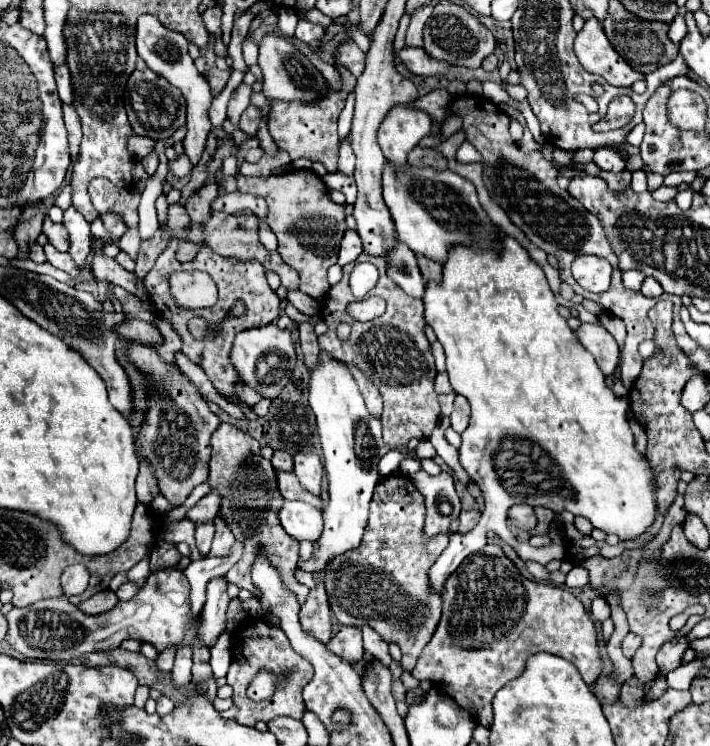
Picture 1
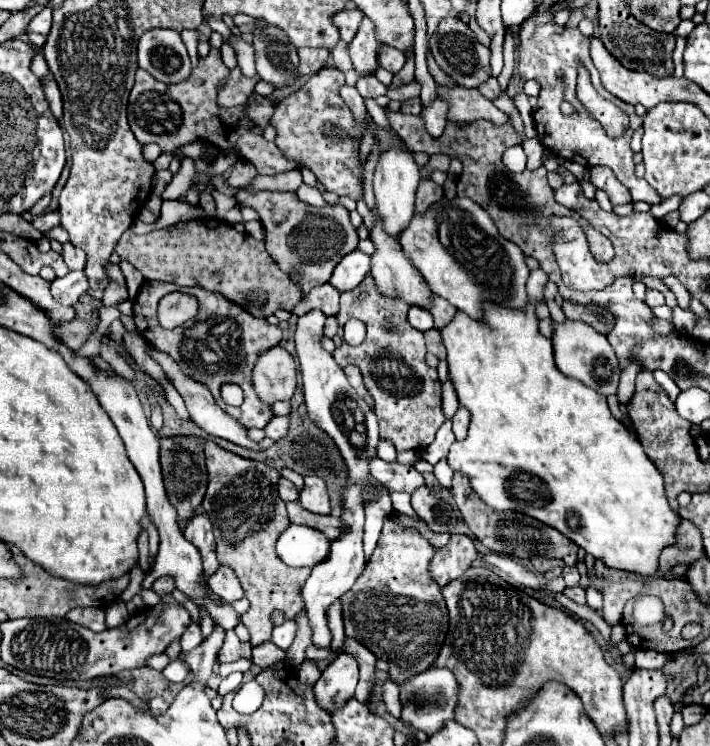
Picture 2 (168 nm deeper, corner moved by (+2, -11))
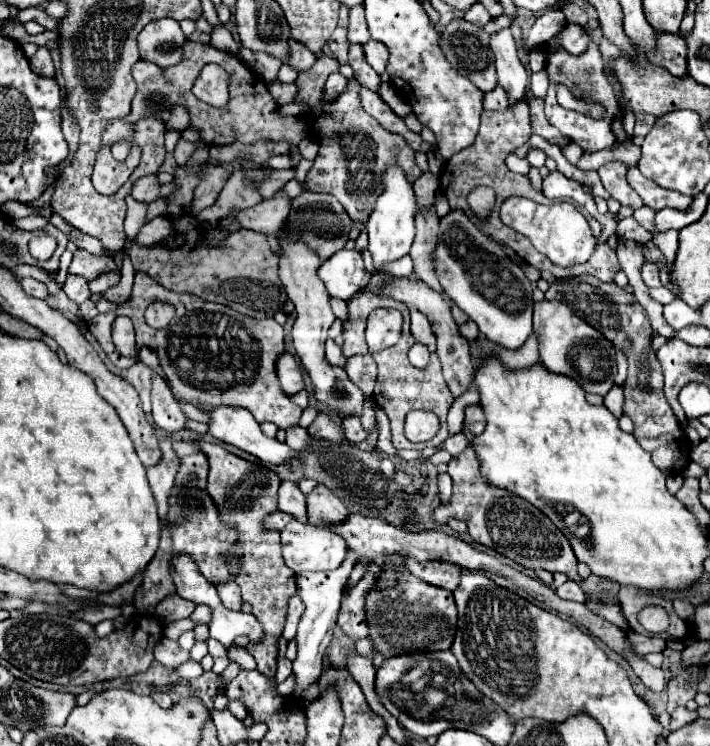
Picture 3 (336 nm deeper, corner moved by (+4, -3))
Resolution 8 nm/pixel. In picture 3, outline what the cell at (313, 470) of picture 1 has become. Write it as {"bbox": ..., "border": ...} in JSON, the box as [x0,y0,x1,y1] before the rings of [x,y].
{"bbox":[307,485,349,525],"border":[[[317,485],[307,495],[307,515],[313,525],[325,525],[339,523],[339,519],[345,519],[349,515],[349,511],[329,487]]]}

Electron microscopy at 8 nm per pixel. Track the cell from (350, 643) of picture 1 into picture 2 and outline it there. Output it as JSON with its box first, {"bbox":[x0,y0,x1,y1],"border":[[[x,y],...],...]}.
{"bbox":[313,653,359,713],"border":[[[341,653],[321,673],[321,679],[313,687],[317,705],[327,713],[337,711],[337,707],[343,707],[345,701],[353,697],[357,681],[359,681],[357,661],[351,655]]]}

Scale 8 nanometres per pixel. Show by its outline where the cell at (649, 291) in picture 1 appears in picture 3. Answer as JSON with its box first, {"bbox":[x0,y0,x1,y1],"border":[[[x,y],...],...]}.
{"bbox":[641,261,661,287],"border":[[[645,261],[643,267],[641,267],[641,277],[645,281],[647,287],[661,287],[661,281],[659,281],[659,269],[655,263],[649,263]]]}

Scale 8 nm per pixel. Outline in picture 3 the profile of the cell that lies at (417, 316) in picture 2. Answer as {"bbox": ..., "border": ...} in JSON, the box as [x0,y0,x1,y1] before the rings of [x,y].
{"bbox":[411,311,435,351],"border":[[[411,311],[411,331],[415,335],[415,339],[423,345],[429,347],[429,351],[435,351],[435,341],[433,341],[433,331],[431,331],[431,323],[429,319],[419,313],[419,311]]]}

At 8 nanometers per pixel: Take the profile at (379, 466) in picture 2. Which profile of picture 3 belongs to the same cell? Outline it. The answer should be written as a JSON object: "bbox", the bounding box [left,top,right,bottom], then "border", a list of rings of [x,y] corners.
{"bbox":[343,415,367,443],"border":[[[353,415],[343,417],[343,429],[345,429],[345,437],[347,437],[351,443],[361,443],[361,441],[367,439],[367,433],[365,433],[365,429],[361,427],[359,417],[353,417]]]}

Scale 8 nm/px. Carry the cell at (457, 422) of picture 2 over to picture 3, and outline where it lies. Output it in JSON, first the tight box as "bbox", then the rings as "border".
{"bbox":[463,405,485,433],"border":[[[467,405],[465,407],[465,421],[463,421],[463,431],[469,433],[481,433],[485,427],[483,423],[483,411],[479,405]]]}

